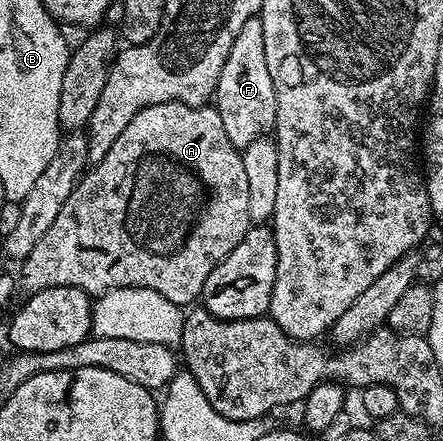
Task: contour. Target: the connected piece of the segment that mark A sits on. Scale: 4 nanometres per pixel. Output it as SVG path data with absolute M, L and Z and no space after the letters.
M180 102L153 104L149 108L141 108L141 112L137 112L137 116L129 120L129 124L125 124L125 132L121 132L121 136L113 140L113 148L109 148L109 152L105 152L105 156L80 178L69 200L65 200L61 212L57 212L57 220L53 220L49 232L45 232L41 240L37 240L33 252L29 252L29 256L23 259L21 286L22 289L24 286L27 292L58 286L76 286L92 296L100 296L108 290L121 289L124 286L139 286L159 292L166 300L187 308L194 303L191 302L194 298L196 301L202 295L205 280L209 280L209 272L213 272L213 268L217 268L217 264L221 264L221 260L225 260L225 256L229 256L229 252L233 252L233 248L241 244L251 225L253 223L249 216L249 183L245 176L243 155L240 147L233 145L229 136L225 136L225 124L221 124L221 116L215 111L214 105L190 106Z

